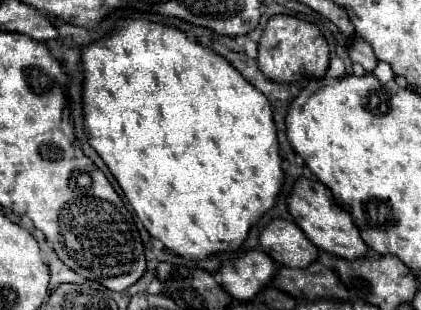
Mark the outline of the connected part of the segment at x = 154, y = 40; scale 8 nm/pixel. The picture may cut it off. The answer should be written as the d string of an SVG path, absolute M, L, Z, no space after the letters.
M131 18L119 20L117 30L111 36L89 44L87 48L83 48L81 56L83 56L83 70L85 70L85 84L83 84L85 108L83 110L85 110L85 132L89 136L89 144L103 158L109 172L115 176L115 180L123 188L127 200L131 202L133 210L137 212L147 232L153 238L161 240L173 254L187 258L187 260L205 260L219 252L239 250L251 226L255 226L263 218L263 214L275 206L275 200L285 182L277 130L275 130L269 100L257 88L253 88L225 58L189 40L185 32L169 28L169 26L145 22L145 20L131 20Z

